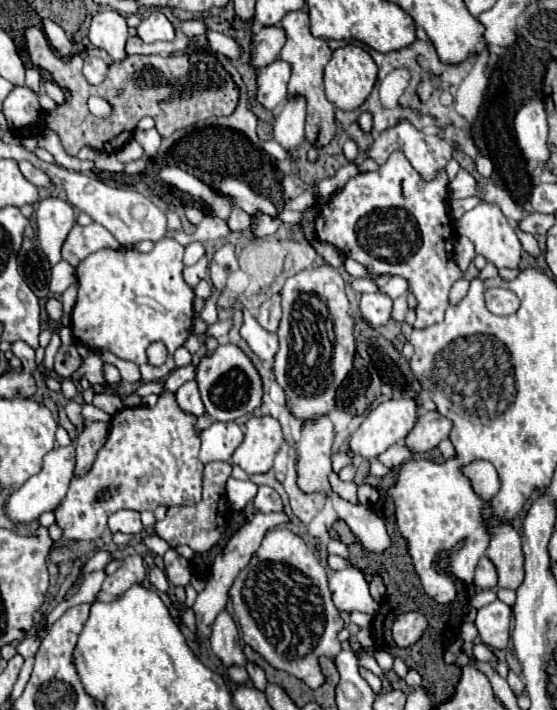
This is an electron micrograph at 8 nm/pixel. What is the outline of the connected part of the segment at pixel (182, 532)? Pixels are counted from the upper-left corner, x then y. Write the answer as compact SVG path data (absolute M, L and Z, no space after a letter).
M206 463L204 467L204 499L190 507L170 507L164 521L154 523L154 535L164 539L170 547L188 545L196 553L212 549L224 533L226 521L230 517L230 507L226 501L226 479L230 477L230 463Z

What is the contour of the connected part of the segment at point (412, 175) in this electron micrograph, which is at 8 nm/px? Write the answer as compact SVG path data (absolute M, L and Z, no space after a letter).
M396 151L378 171L360 173L350 179L316 217L318 239L362 263L370 277L390 275L406 279L408 293L418 301L416 329L424 329L444 319L448 291L464 277L452 253L458 235L456 223L446 209L448 183L446 169L440 169L434 181L422 181L404 153Z

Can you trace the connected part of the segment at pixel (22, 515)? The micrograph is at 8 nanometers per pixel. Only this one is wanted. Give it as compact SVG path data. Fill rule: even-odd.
M68 445L68 447L56 447L52 449L46 457L44 457L44 465L42 465L42 471L34 477L30 477L20 489L12 491L4 503L4 513L6 517L14 523L14 525L28 525L32 523L34 519L38 519L42 513L46 511L54 511L60 501L64 499L66 491L68 491L68 483L74 475L74 445Z

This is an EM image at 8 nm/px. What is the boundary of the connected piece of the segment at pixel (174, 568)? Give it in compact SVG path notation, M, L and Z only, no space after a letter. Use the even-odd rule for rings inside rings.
M168 549L166 555L164 555L164 571L166 571L166 577L172 585L186 587L192 579L188 561L184 557L180 557L174 549Z

